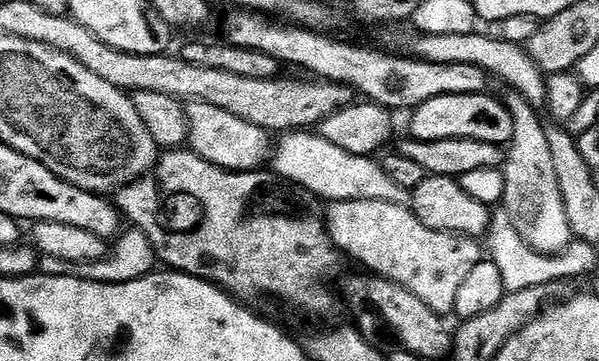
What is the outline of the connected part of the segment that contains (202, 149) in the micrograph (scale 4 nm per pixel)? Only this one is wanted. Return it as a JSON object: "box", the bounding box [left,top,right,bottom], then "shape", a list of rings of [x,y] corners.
{"box":[186,101,274,171],"shape":[[[192,101],[187,104],[186,107],[186,118],[188,121],[188,141],[187,146],[191,149],[191,151],[199,157],[202,161],[206,161],[210,165],[214,165],[215,167],[220,167],[223,171],[259,171],[265,165],[264,162],[269,162],[270,156],[274,151],[274,143],[271,139],[269,132],[263,131],[258,125],[250,125],[250,121],[242,121],[242,117],[234,117],[234,113],[226,113],[224,109],[218,109],[216,105],[210,105],[209,103],[201,103],[199,101]]]}

